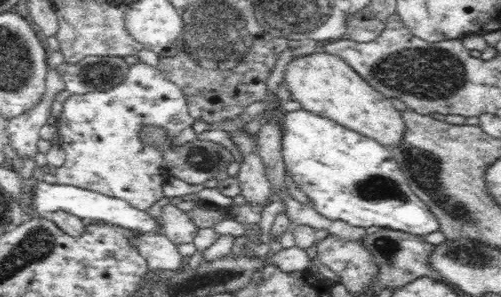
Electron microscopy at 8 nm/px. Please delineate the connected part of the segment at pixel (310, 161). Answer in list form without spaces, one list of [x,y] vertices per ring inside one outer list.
[[[303,108],[284,113],[280,123],[282,129],[281,156],[286,171],[295,185],[308,197],[314,210],[331,220],[346,221],[353,227],[375,227],[403,231],[416,236],[429,235],[440,229],[437,218],[417,197],[405,179],[404,173],[392,157],[389,149],[365,135],[351,131],[331,119],[325,119]]]

